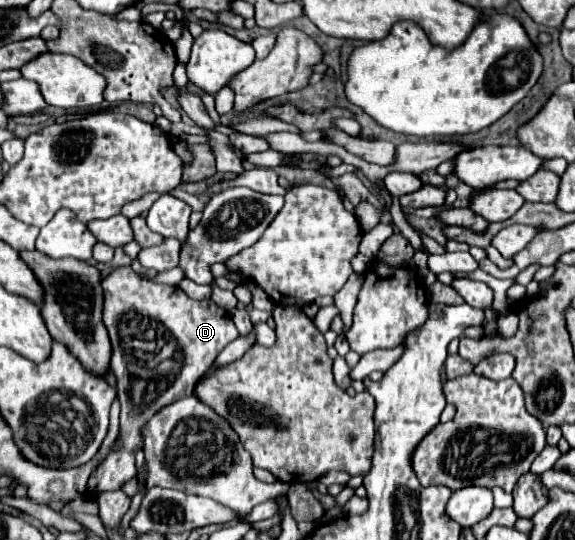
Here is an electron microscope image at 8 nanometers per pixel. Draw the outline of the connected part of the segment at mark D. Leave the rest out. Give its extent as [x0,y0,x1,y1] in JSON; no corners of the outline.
[86,266,238,498]

